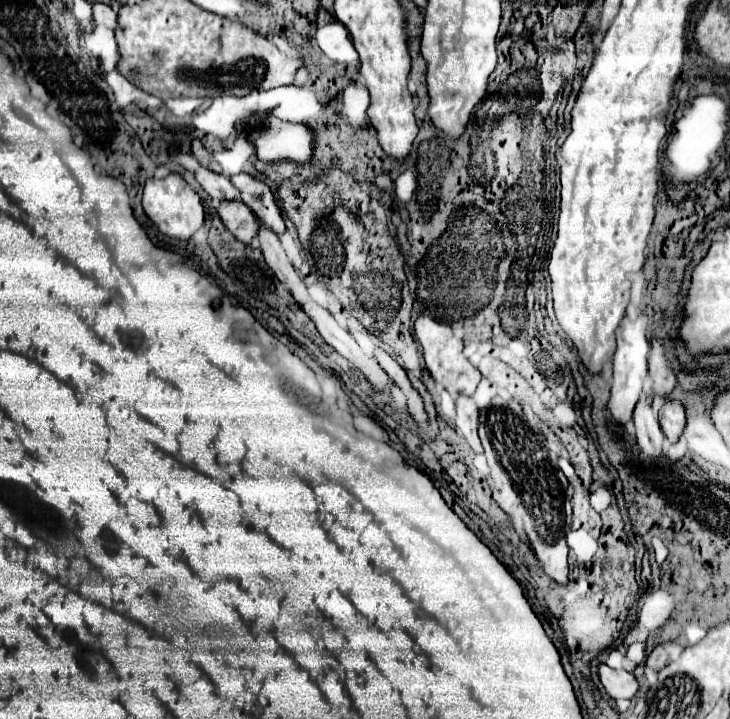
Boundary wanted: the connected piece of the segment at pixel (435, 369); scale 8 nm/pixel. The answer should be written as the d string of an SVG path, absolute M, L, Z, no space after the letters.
M420 315L414 323L414 333L416 333L416 339L420 341L422 349L424 349L424 359L426 359L426 367L430 371L430 375L434 377L436 383L444 385L446 391L450 393L462 393L462 395L474 395L482 375L480 371L466 359L466 355L462 353L464 349L464 343L460 337L454 335L452 327L450 325L442 325L438 321L434 321L432 317L426 317L426 315Z

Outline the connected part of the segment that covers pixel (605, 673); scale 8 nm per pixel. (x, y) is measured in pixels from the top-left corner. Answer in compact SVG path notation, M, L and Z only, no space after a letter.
M602 663L598 667L598 675L600 675L600 681L602 681L606 693L612 699L634 699L634 695L638 693L638 681L636 681L634 673L616 671Z

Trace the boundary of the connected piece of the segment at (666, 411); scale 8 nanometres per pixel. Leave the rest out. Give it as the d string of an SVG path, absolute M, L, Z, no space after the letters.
M666 399L662 409L660 409L660 427L664 435L676 443L682 429L686 425L686 415L684 415L684 405L676 399Z

